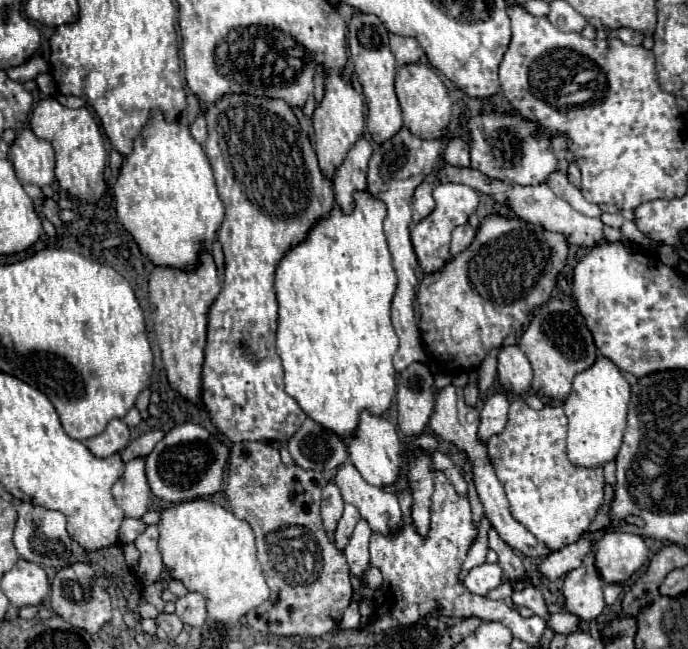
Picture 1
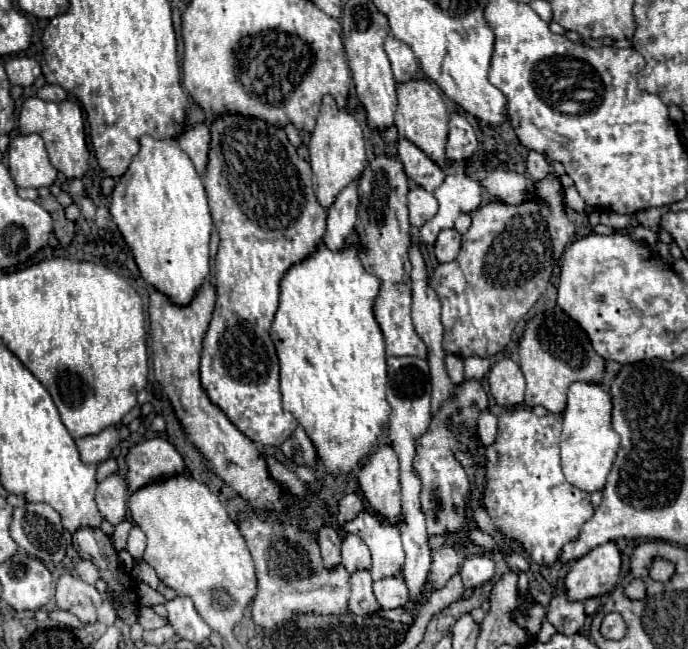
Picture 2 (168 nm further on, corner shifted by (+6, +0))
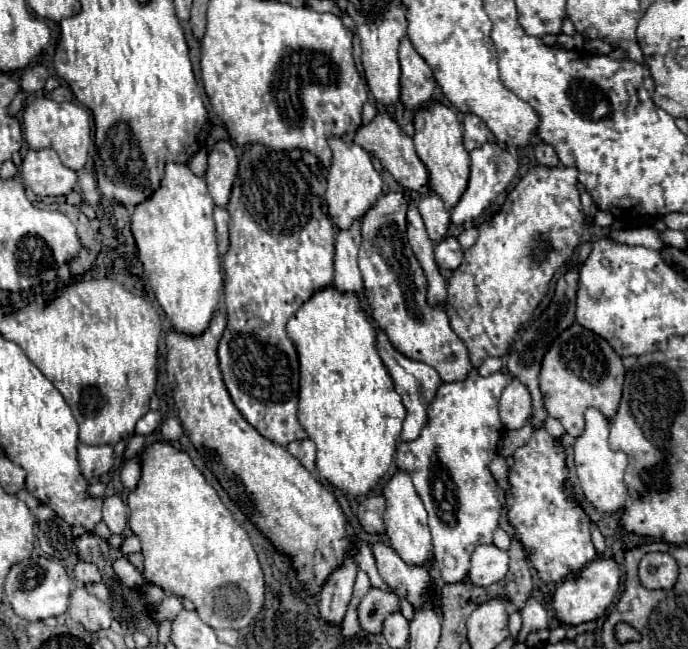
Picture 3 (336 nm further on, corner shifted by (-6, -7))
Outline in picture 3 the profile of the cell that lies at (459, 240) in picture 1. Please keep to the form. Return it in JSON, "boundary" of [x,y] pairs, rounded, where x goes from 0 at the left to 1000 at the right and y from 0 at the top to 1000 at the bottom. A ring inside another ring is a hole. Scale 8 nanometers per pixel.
{"boundary":[[[648,365],[634,378],[634,405],[645,414],[666,414],[674,402],[674,384],[663,365]]]}

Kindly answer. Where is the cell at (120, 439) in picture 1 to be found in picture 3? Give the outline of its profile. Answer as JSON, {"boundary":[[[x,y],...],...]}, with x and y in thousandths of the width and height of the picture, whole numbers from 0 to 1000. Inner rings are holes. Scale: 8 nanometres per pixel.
{"boundary":[[[113,686],[113,710],[116,710],[116,723],[119,732],[125,738],[142,738],[145,732],[157,729],[166,716],[166,689],[163,686],[145,686],[145,689],[134,689],[134,686]]]}

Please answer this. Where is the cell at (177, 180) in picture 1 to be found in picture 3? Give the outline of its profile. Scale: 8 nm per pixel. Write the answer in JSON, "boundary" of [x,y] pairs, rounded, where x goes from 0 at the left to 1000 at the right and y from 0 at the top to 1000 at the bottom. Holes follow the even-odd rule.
{"boundary":[[[244,248],[238,273],[233,276],[233,288],[212,310],[201,313],[189,331],[189,350],[198,368],[201,396],[209,408],[209,421],[221,439],[221,448],[250,495],[250,504],[267,507],[267,513],[291,513],[291,507],[299,507],[323,455],[323,411],[314,381],[314,350],[308,328],[311,310],[299,291],[299,279],[285,273],[273,254]]]}

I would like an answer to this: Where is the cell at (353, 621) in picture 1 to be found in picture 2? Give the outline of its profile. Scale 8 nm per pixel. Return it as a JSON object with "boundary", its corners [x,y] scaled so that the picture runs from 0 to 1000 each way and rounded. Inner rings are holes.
{"boundary":[[[523,878],[512,884],[512,918],[509,918],[506,934],[509,934],[509,943],[523,946],[523,949],[547,946],[555,940],[555,934],[549,931],[541,912],[541,891],[535,878]]]}

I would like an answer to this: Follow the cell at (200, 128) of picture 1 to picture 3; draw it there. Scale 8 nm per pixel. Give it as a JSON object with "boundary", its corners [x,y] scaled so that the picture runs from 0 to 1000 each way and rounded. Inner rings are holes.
{"boundary":[[[317,217],[302,236],[302,260],[297,276],[311,313],[317,319],[328,319],[337,279],[343,276],[343,230],[334,217]]]}

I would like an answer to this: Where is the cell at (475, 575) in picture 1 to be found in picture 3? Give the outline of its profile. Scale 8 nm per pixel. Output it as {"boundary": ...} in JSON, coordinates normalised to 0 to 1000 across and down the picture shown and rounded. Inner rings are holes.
{"boundary":[[[698,840],[686,852],[686,871],[680,889],[695,904],[709,904],[738,883],[738,852],[727,849],[721,840]]]}

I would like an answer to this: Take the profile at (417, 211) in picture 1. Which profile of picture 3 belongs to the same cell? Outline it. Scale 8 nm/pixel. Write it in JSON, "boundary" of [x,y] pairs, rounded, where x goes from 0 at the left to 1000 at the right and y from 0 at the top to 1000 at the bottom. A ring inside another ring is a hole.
{"boundary":[[[622,297],[608,310],[608,325],[616,337],[619,356],[631,374],[640,374],[654,347],[654,328],[634,297]]]}

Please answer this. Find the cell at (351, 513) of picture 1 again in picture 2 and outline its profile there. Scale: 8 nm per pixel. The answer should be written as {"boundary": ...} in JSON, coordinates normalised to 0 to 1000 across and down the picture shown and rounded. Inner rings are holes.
{"boundary":[[[503,761],[494,773],[491,773],[491,795],[488,804],[497,810],[500,804],[517,798],[517,792],[523,792],[523,786],[529,786],[529,770],[523,761]]]}

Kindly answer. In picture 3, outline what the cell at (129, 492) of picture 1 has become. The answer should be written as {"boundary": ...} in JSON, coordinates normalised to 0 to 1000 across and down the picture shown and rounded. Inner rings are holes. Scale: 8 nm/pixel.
{"boundary":[[[154,766],[151,769],[151,806],[163,821],[177,821],[186,809],[186,778],[172,766]]]}

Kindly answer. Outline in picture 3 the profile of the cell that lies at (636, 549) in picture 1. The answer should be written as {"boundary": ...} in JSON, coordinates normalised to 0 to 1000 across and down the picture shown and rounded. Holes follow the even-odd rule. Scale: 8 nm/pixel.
{"boundary":[[[869,858],[866,864],[855,867],[840,889],[820,895],[811,911],[805,914],[805,941],[808,951],[820,960],[820,963],[843,963],[852,957],[863,957],[872,954],[875,948],[881,948],[881,938],[887,935],[887,929],[892,926],[895,914],[901,904],[901,877],[895,871],[892,861],[875,861]]]}

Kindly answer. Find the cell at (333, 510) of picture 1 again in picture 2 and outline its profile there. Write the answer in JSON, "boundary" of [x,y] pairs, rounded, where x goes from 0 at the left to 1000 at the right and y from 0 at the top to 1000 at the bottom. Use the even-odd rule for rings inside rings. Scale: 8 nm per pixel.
{"boundary":[[[483,810],[465,814],[465,820],[462,820],[462,838],[465,838],[471,875],[488,878],[488,872],[494,872],[494,838],[497,838],[491,820]]]}

